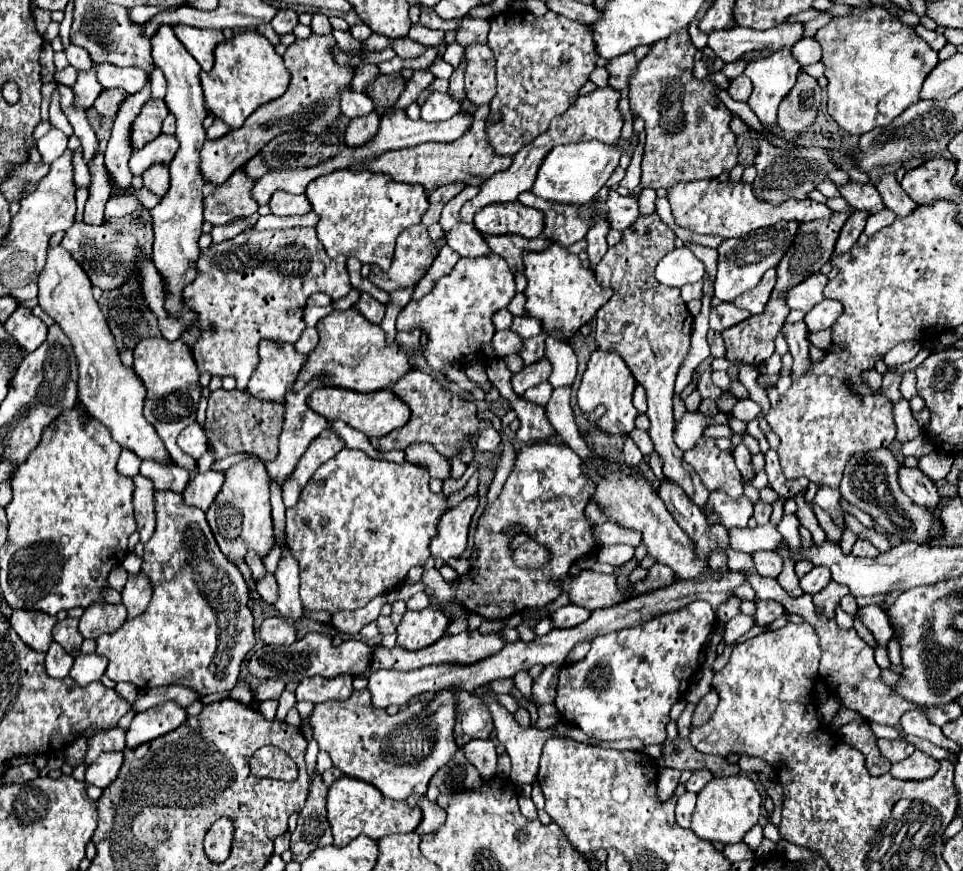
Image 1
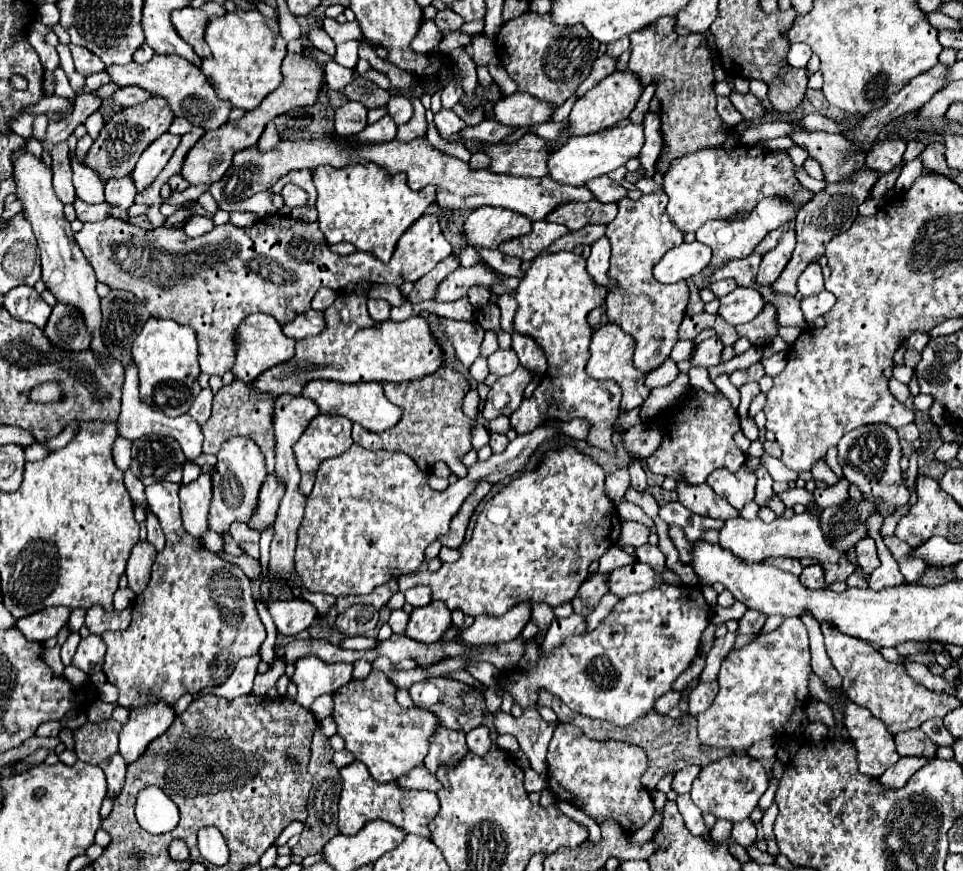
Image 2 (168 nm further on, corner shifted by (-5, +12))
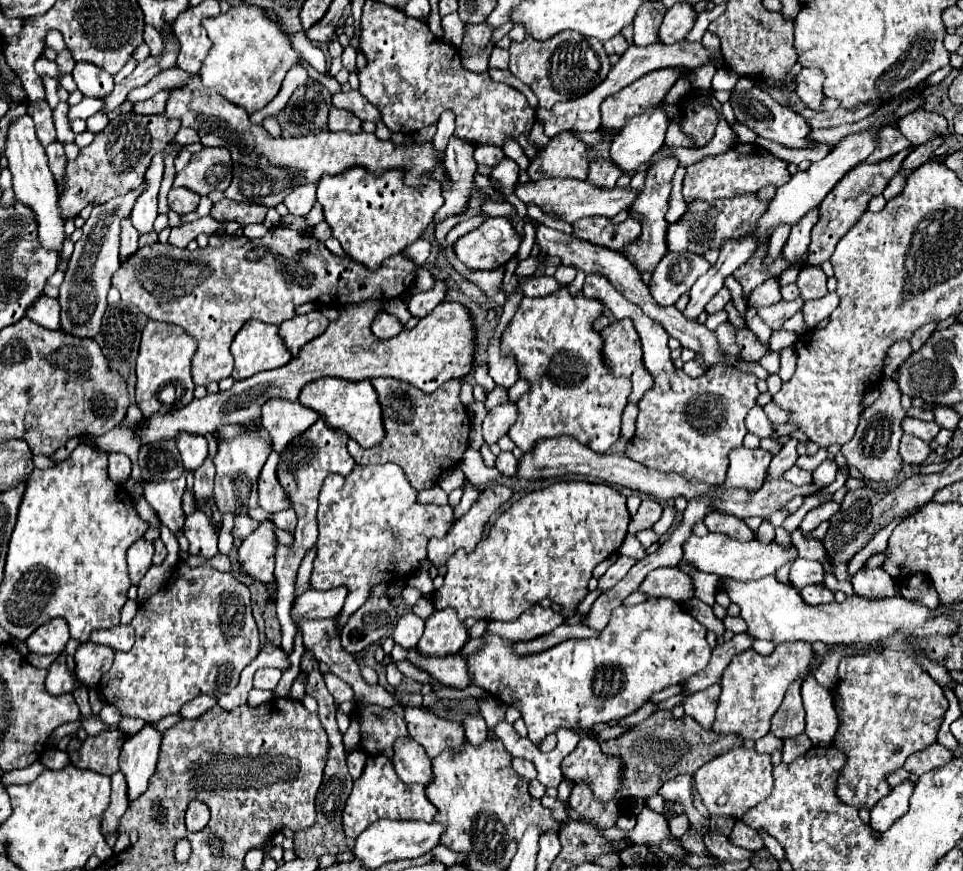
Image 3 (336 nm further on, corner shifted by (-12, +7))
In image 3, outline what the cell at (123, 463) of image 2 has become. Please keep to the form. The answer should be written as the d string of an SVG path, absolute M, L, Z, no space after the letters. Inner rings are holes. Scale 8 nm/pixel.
M111 453L109 455L109 465L107 465L107 473L111 477L111 481L115 481L117 485L125 485L131 473L131 461L127 455L123 453Z

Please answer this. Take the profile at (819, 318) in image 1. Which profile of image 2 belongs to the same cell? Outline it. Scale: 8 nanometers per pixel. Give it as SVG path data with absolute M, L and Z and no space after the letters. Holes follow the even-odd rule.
M822 290L820 294L816 296L810 296L810 298L802 298L802 312L804 312L804 318L812 324L818 316L824 316L832 306L836 304L834 296L826 290Z

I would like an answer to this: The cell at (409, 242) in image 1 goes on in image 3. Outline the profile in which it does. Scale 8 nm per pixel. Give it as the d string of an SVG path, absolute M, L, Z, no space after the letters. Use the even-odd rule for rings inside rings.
M275 227L275 235L271 229L263 239L257 239L257 243L245 237L225 241L213 235L205 249L197 249L193 253L189 249L177 249L169 243L167 245L155 243L143 247L133 257L129 257L127 263L123 263L121 269L113 275L113 287L121 293L123 301L137 305L149 319L181 325L191 337L197 339L197 351L191 367L193 381L195 385L207 385L211 381L221 381L231 375L233 357L229 345L245 321L259 319L263 323L281 325L283 321L291 319L293 309L303 303L325 303L331 307L343 307L367 299L383 301L393 299L411 287L417 269L419 267L415 267L407 257L395 255L387 257L387 261L383 261L383 265L377 271L369 271L367 267L355 263L347 255L345 257L333 255L313 235L303 235L293 229Z

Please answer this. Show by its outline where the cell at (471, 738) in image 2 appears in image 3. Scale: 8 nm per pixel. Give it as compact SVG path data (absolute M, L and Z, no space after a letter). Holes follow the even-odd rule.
M479 713L465 715L461 719L461 725L465 729L467 741L473 743L473 745L481 745L487 739L487 735L489 735L489 729L487 729L487 725L485 725L485 721L483 721L483 717Z

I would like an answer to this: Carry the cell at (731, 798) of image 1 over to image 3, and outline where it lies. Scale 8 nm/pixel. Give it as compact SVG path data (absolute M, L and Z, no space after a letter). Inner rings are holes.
M735 747L729 753L721 753L703 765L693 777L697 793L703 799L709 815L729 815L733 819L741 819L757 803L765 801L773 789L773 773L771 773L771 757L765 753L757 753L755 749Z

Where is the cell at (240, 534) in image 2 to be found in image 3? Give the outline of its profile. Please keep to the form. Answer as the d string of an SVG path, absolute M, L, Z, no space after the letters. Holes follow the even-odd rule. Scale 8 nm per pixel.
M239 513L239 515L235 515L235 529L233 529L233 535L245 539L245 537L247 537L249 533L253 533L257 527L259 527L259 521L251 519L251 517L245 515L245 513Z

